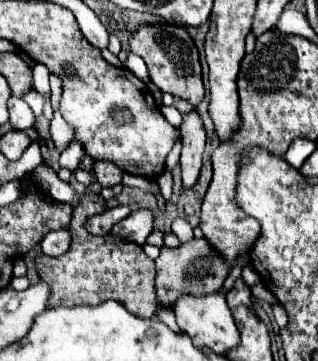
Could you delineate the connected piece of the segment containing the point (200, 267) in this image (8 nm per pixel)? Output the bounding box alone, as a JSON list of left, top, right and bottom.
[156,238,248,306]

